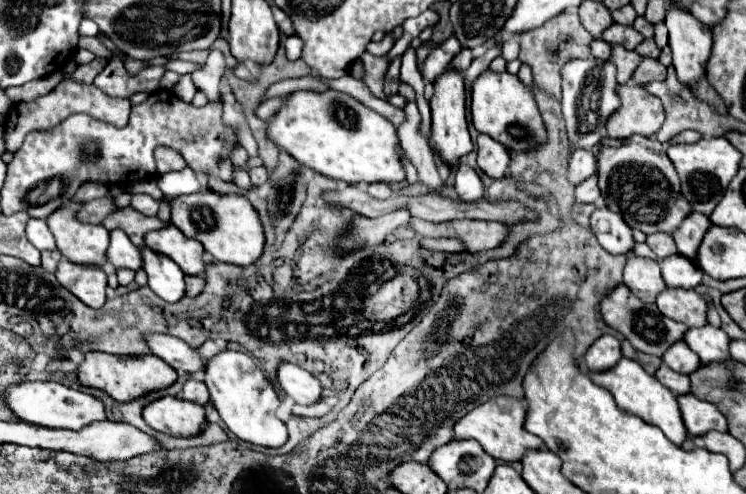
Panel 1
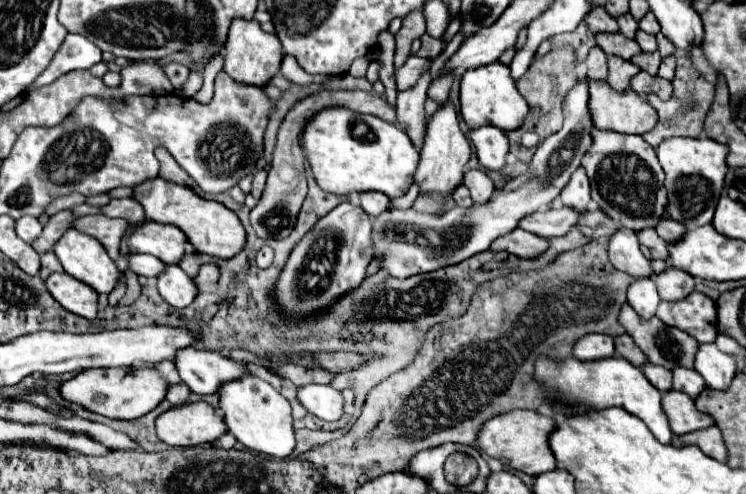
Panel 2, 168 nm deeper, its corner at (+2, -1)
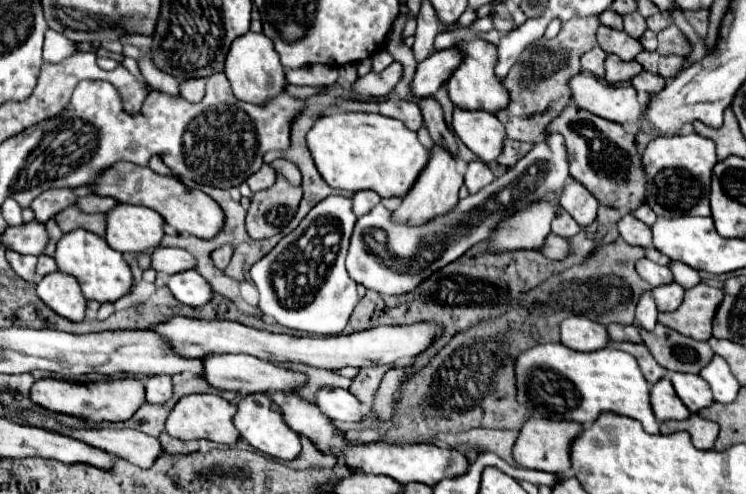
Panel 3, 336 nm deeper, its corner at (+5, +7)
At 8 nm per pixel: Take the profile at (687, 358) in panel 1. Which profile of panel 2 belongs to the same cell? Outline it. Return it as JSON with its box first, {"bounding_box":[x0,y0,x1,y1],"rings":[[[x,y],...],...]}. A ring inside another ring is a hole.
{"bounding_box":[673,367,705,397],"rings":[[[673,367],[673,389],[687,393],[689,397],[697,397],[703,389],[705,389],[705,381],[701,377],[701,373],[697,373],[695,369],[685,369],[685,367]]]}

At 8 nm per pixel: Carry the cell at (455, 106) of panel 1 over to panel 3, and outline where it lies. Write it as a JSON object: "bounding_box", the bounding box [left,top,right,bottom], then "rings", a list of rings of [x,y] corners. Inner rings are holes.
{"bounding_box":[392,145,464,225],"rings":[[[434,145],[434,149],[430,151],[430,161],[426,169],[420,173],[418,181],[414,183],[410,193],[404,197],[402,205],[392,213],[392,221],[404,223],[404,225],[426,225],[426,221],[430,221],[432,217],[450,213],[450,209],[454,209],[454,205],[458,203],[458,191],[462,183],[464,179],[458,173],[456,159],[444,147]]]}

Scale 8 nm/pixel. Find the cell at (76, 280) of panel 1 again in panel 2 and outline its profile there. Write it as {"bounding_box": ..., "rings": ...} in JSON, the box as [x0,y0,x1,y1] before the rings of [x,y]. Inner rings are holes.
{"bounding_box":[45,273,97,319],"rings":[[[51,273],[45,281],[51,295],[71,313],[95,319],[97,317],[97,293],[89,289],[83,281],[77,281],[75,277],[69,277],[67,273]]]}

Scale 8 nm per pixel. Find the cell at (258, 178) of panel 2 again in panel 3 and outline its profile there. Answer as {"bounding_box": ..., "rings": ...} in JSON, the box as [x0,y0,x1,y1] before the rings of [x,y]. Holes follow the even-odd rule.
{"bounding_box":[248,165,276,193],"rings":[[[262,165],[262,169],[260,171],[256,171],[254,175],[250,175],[248,177],[248,187],[250,187],[250,191],[252,193],[256,193],[256,191],[262,191],[262,189],[266,189],[266,187],[270,187],[270,185],[274,185],[274,181],[276,181],[276,171],[270,167],[270,165]]]}

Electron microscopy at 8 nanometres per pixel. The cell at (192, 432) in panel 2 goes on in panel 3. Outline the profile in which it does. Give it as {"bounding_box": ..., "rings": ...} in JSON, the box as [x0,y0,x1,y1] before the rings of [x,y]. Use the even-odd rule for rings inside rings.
{"bounding_box":[166,395,240,445],"rings":[[[186,395],[172,409],[166,421],[166,431],[168,435],[182,439],[182,441],[208,439],[208,441],[222,443],[222,445],[234,445],[236,441],[240,441],[240,433],[232,423],[234,411],[236,411],[236,405],[222,399],[220,395]]]}

